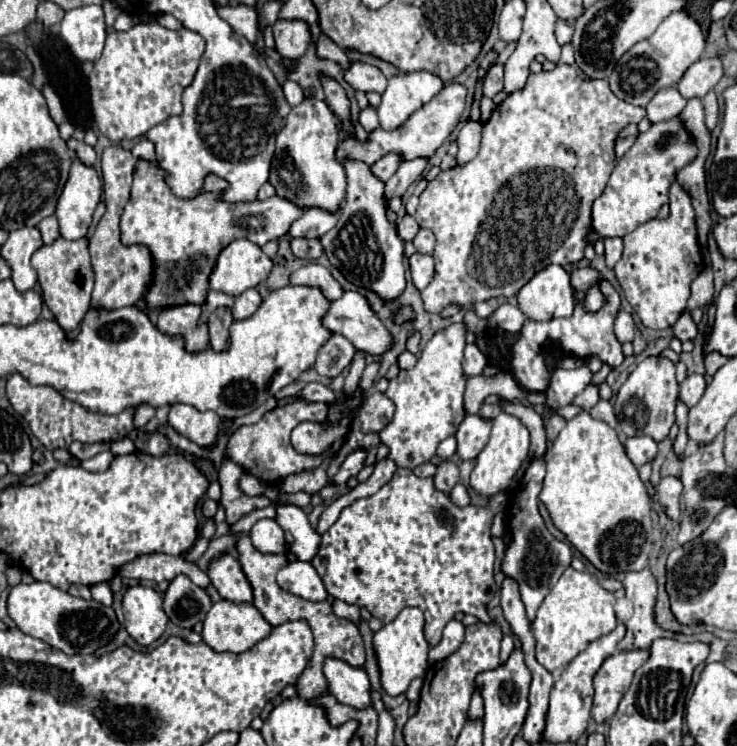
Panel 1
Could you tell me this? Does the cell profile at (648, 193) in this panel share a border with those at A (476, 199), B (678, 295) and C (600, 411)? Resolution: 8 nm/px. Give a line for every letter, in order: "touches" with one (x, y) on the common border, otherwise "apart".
A: touches (599, 196)
B: touches (638, 225)
C: apart

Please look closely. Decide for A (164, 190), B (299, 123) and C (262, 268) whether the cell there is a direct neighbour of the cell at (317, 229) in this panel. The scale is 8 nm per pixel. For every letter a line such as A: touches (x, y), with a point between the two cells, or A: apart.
A: touches (293, 222)
B: touches (322, 210)
C: apart

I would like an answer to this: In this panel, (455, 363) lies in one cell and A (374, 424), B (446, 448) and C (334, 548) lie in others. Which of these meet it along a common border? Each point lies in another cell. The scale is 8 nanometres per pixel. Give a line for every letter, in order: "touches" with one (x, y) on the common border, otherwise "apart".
A: touches (394, 410)
B: touches (440, 442)
C: touches (405, 468)

